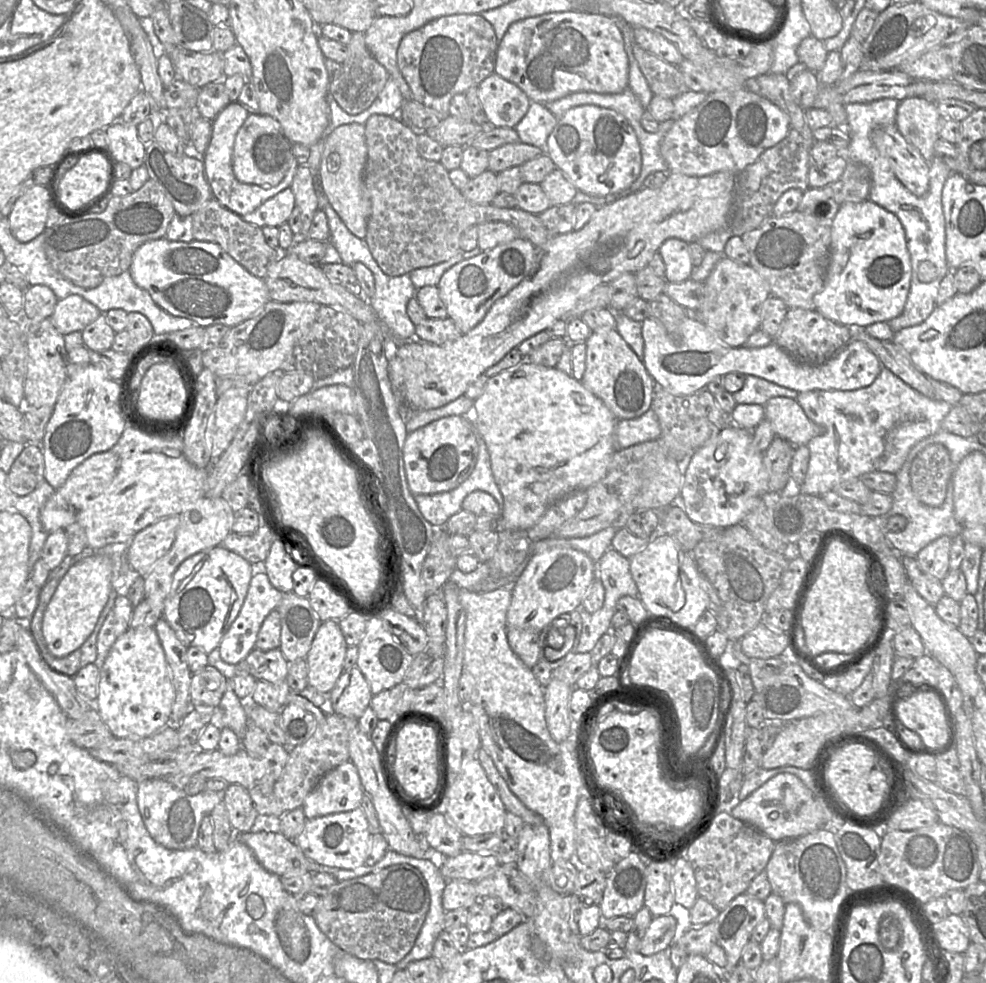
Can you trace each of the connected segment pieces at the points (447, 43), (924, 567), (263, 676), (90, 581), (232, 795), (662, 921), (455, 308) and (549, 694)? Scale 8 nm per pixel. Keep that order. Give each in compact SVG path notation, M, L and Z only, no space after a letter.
M480 14L439 17L406 34L397 50L397 64L408 84L412 99L445 118L451 99L477 87L494 73L499 39L490 22Z
M941 536L922 548L915 560L924 574L942 580L950 569L949 551L951 539L948 536Z
M257 648L236 666L238 673L247 673L257 680L278 683L286 680L290 663L279 649L262 651Z
M95 554L74 563L60 580L43 616L43 636L51 654L64 658L78 650L90 637L108 603L113 567L107 555Z
M229 784L222 801L228 811L231 826L236 834L251 831L258 812L248 791L239 784Z
M668 914L653 917L639 944L638 953L643 956L651 956L669 950L674 944L676 924L676 919Z
M518 237L481 254L464 259L448 269L437 287L448 317L463 334L477 326L492 305L523 279L533 274L539 263L539 249L529 240Z
M552 678L543 689L547 728L556 742L566 740L571 732L572 720L569 715L569 702L574 688L563 681Z

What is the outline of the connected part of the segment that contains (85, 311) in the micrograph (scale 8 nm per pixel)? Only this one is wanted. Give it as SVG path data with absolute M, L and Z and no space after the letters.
M72 294L57 301L50 319L57 331L64 336L76 331L81 332L101 314L92 303Z

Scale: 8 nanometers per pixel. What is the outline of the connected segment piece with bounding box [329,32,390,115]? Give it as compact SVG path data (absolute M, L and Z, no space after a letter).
M352 32L347 44L348 55L342 62L342 71L337 78L332 78L329 96L347 113L357 115L368 109L375 101L386 82L390 78L387 69L369 52L365 43L365 33Z

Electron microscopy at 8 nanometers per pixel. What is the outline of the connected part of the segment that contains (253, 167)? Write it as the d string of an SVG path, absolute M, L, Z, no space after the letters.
M250 113L238 130L232 156L233 173L238 181L260 186L274 186L283 179L293 155L291 143L279 122L269 115Z

